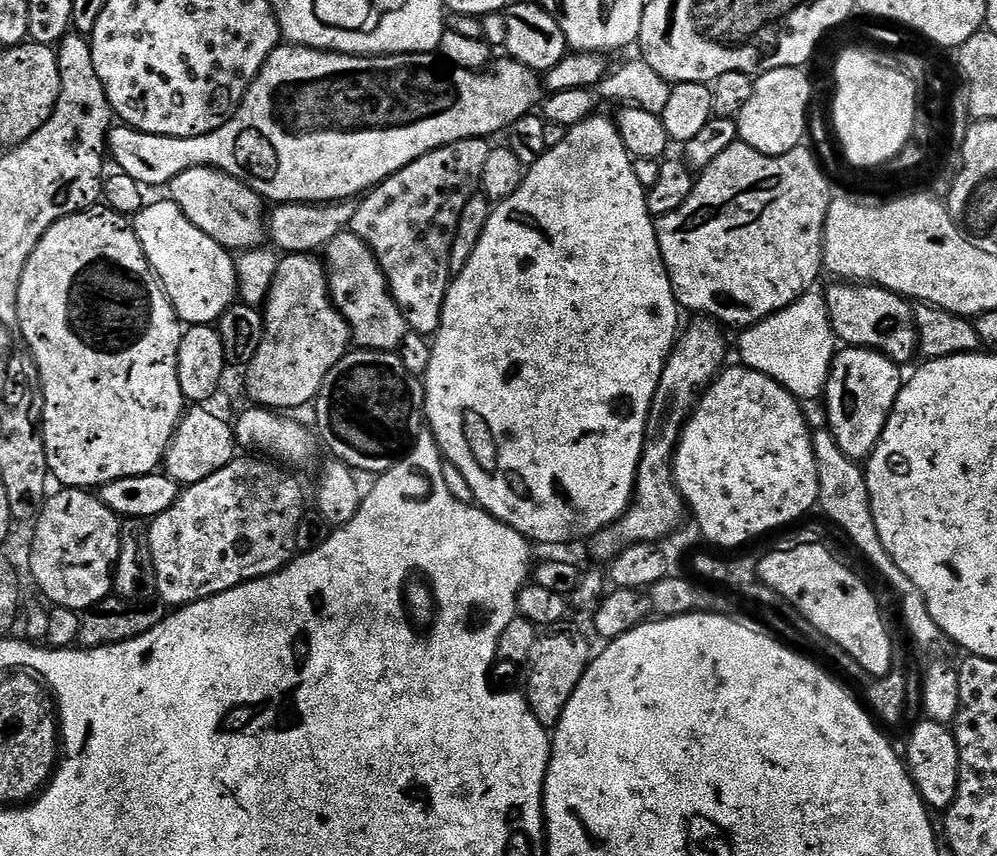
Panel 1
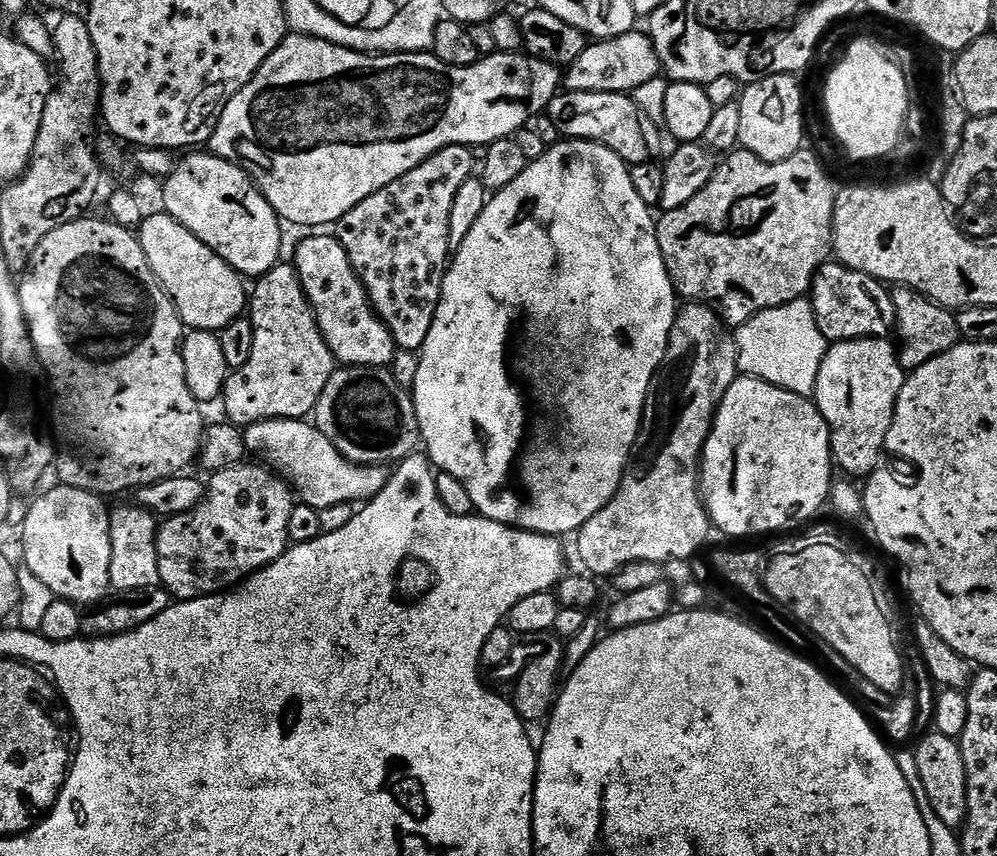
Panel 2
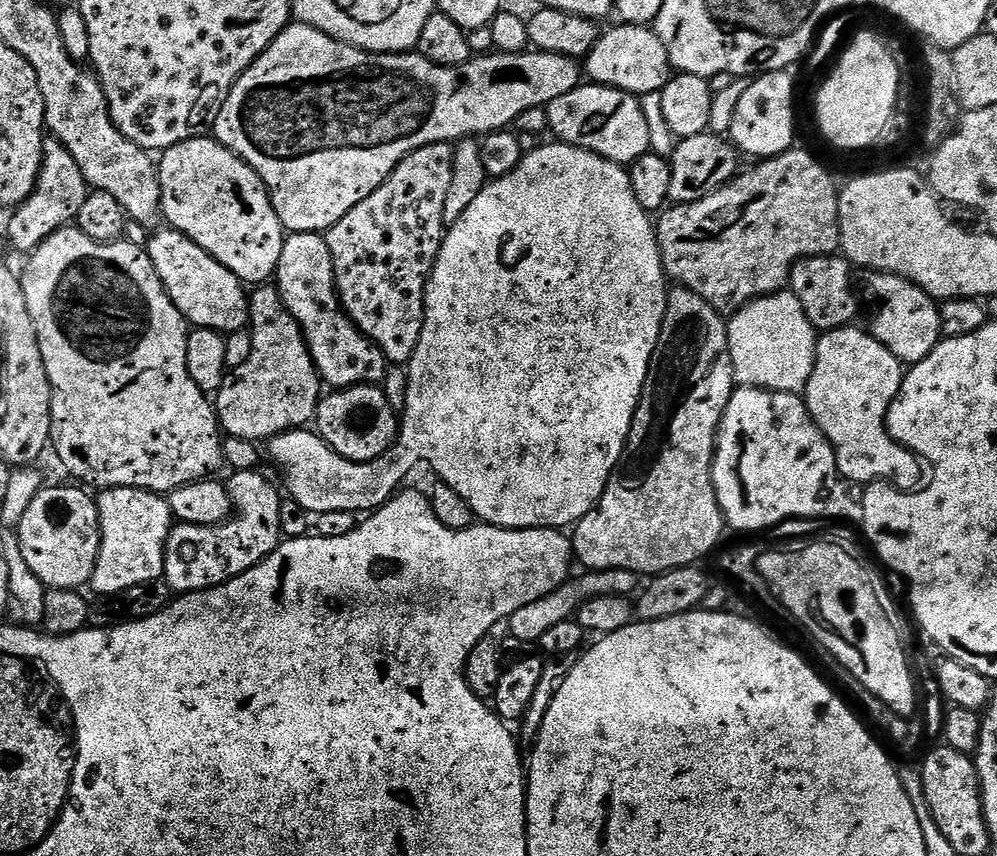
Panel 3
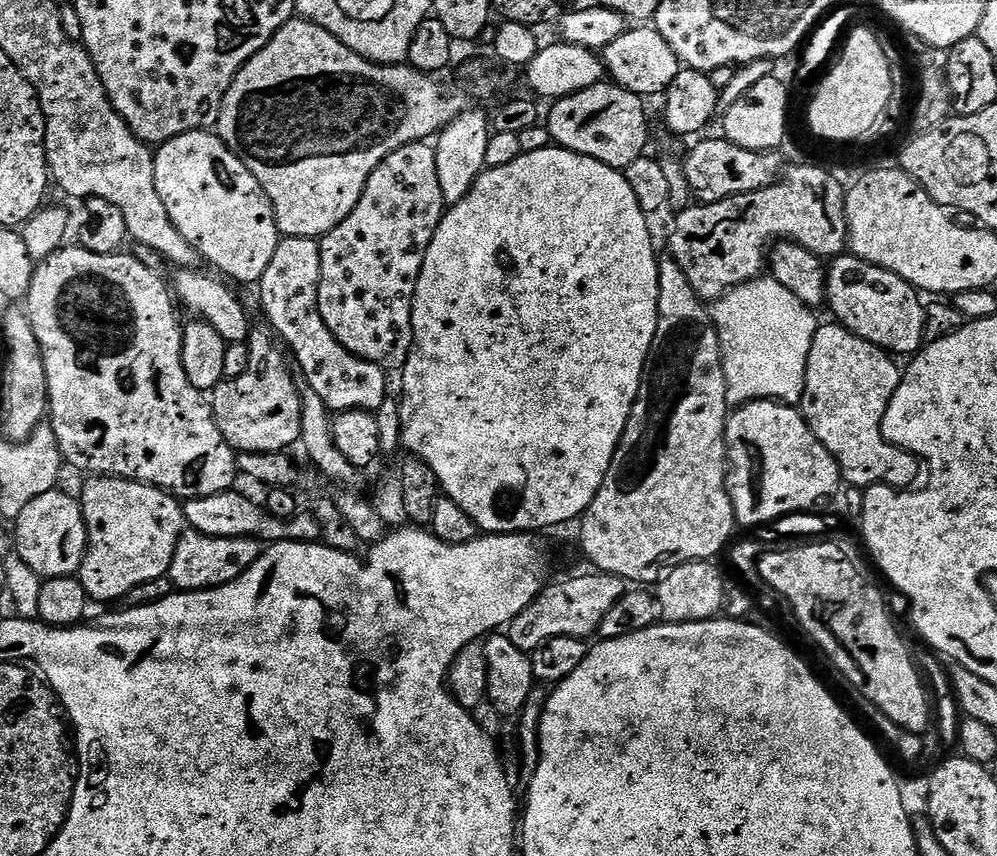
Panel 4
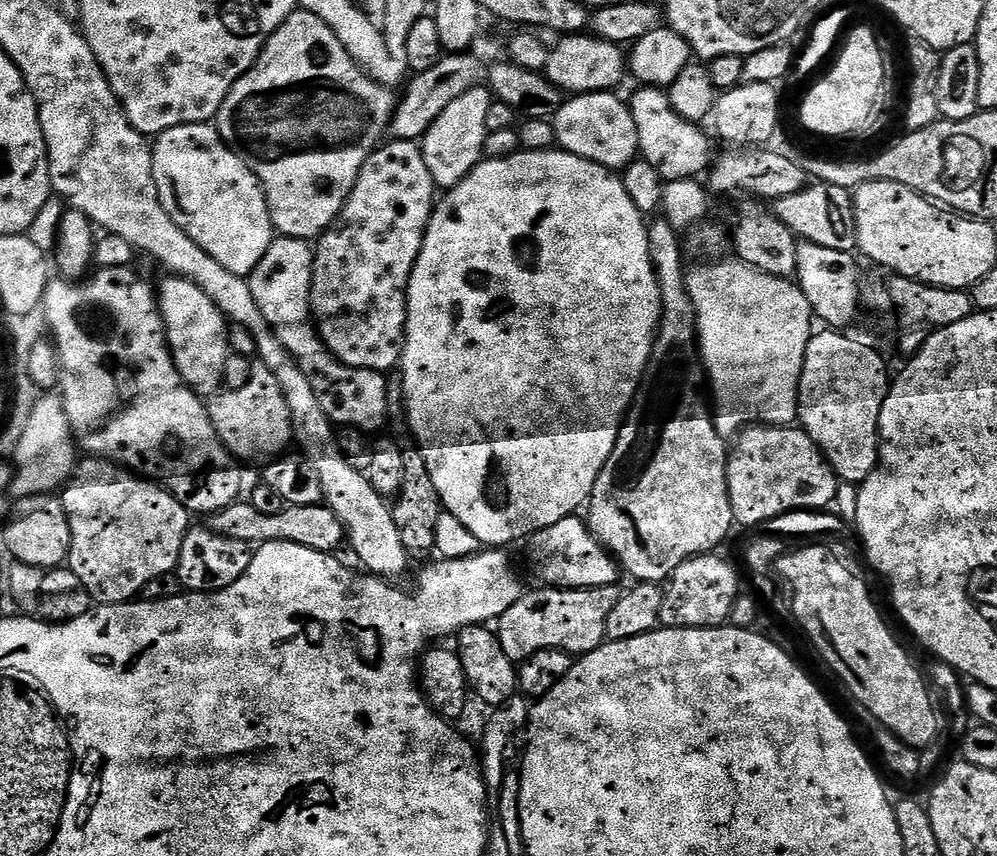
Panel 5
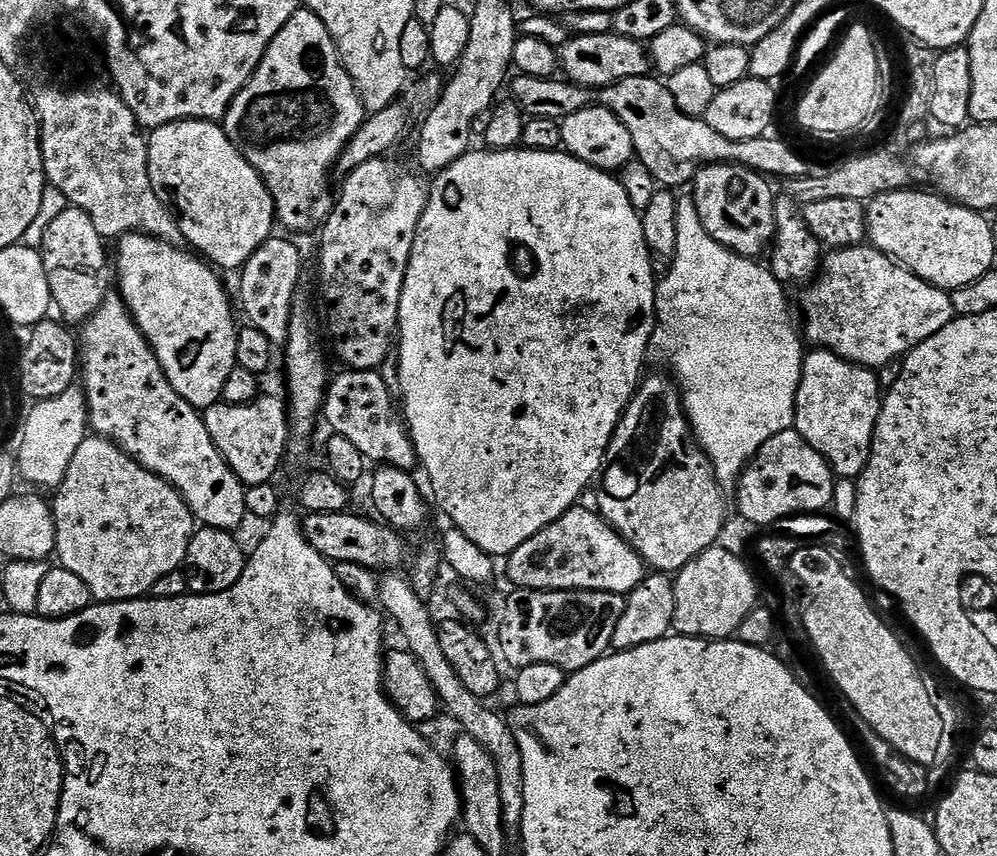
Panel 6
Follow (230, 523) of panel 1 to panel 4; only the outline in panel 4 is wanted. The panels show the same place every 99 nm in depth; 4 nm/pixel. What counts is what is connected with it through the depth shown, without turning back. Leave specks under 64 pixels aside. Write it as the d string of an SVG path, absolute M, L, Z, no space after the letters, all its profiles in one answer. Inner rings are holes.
M185 530L174 550L167 577L172 581L173 589L181 592L201 592L207 588L217 588L234 582L234 578L250 570L261 551L261 541L253 540L251 536L214 538L201 532Z

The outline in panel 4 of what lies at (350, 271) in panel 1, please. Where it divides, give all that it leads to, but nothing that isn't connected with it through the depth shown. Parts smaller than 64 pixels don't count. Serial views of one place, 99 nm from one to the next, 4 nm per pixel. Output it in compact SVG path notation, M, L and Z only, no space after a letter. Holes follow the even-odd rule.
M310 236L283 237L258 285L264 316L272 323L271 331L282 341L295 367L304 371L303 383L312 388L322 402L326 402L329 413L362 410L374 414L382 402L389 399L389 373L374 366L374 362L366 362L350 354L350 350L346 350L346 346L330 334L326 322L322 322L322 314L318 314L319 281L319 239Z

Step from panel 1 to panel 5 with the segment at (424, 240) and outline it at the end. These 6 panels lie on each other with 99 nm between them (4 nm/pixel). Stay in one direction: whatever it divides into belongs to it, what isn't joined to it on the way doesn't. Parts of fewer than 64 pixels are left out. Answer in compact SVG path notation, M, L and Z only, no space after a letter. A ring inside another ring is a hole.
M389 139L380 145L375 152L366 158L362 170L352 187L352 193L344 208L337 216L336 221L328 227L327 232L319 237L314 244L314 255L312 258L312 285L310 286L310 306L312 307L312 320L320 333L320 341L325 348L331 352L335 360L341 360L351 368L362 370L374 370L388 374L399 365L400 359L404 356L404 327L408 317L408 287L410 286L410 274L414 270L414 262L418 262L418 254L422 250L422 242L426 238L426 230L430 226L432 212L436 208L438 189L434 178L430 178L430 170L426 167L426 158L422 154L420 144L414 140Z

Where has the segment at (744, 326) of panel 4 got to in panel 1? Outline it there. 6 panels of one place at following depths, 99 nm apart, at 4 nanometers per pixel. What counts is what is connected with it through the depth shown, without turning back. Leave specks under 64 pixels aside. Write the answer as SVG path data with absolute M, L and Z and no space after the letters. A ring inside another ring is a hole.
M819 291L808 292L801 300L795 300L790 306L783 308L781 312L775 312L764 320L750 328L743 329L740 336L740 356L743 367L753 368L755 372L761 372L777 380L787 392L791 392L797 400L807 402L816 400L825 395L828 387L828 375L832 369L832 361L835 360L838 351L836 332L828 317L828 301Z

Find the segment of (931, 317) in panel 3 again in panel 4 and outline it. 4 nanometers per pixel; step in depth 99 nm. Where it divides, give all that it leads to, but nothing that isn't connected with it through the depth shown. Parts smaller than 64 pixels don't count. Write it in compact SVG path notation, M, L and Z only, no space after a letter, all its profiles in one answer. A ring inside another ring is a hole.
M851 254L837 256L829 264L832 265L827 265L824 282L826 308L846 330L896 358L911 357L924 347L926 304L920 301L922 296L917 289L898 274Z

